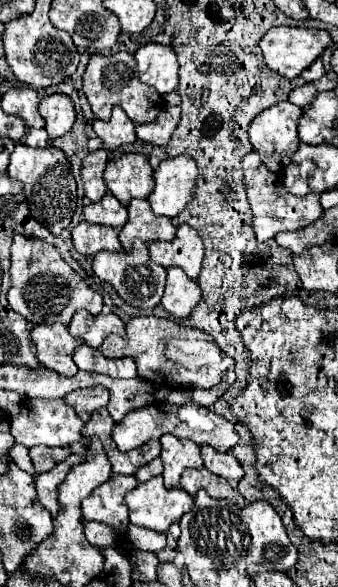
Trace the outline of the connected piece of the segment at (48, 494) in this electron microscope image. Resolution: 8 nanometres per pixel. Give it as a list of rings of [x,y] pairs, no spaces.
[[[70,455],[66,461],[58,463],[54,469],[40,473],[40,477],[36,477],[36,491],[38,491],[38,499],[40,503],[54,515],[56,507],[60,507],[56,503],[56,487],[60,485],[60,481],[64,481],[64,475],[70,471],[72,465],[84,461],[84,457],[80,455]]]

